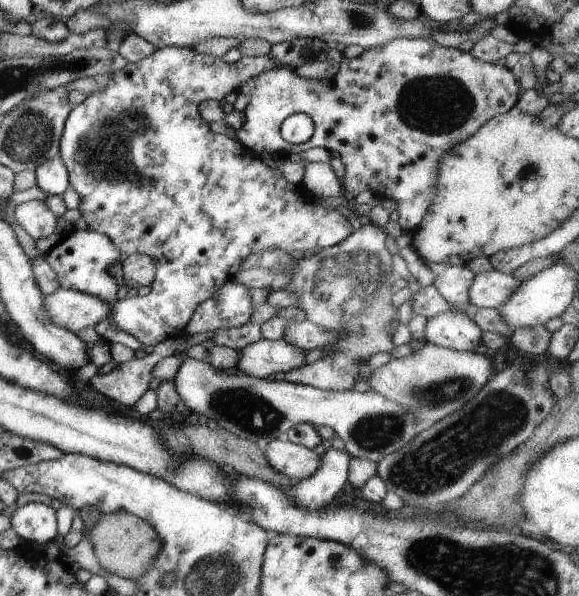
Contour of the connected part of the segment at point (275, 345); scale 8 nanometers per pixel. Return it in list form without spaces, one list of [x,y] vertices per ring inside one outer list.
[[[261,339],[240,351],[237,368],[244,375],[258,379],[266,379],[279,372],[288,374],[308,364],[305,351],[283,339]]]

